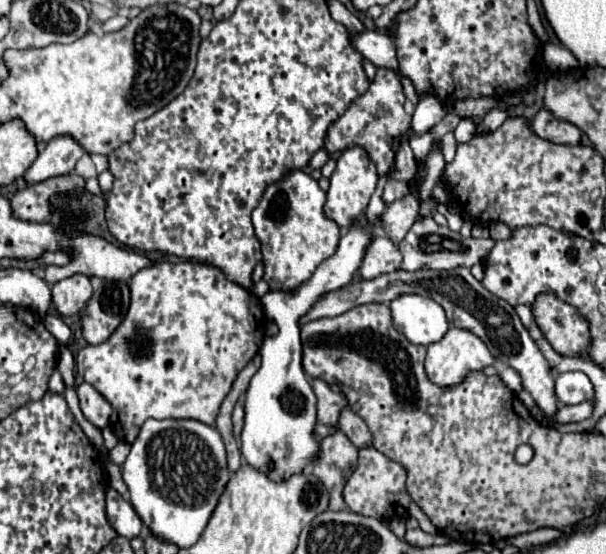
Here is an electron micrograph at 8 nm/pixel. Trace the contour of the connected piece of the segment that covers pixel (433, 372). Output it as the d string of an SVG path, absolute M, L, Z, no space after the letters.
M450 327L446 331L446 335L428 345L428 355L426 355L426 373L428 377L444 387L450 387L454 383L460 383L464 379L464 375L468 371L482 371L486 365L494 365L494 355L488 351L486 343L476 337L472 331L468 329L458 329L458 327Z

